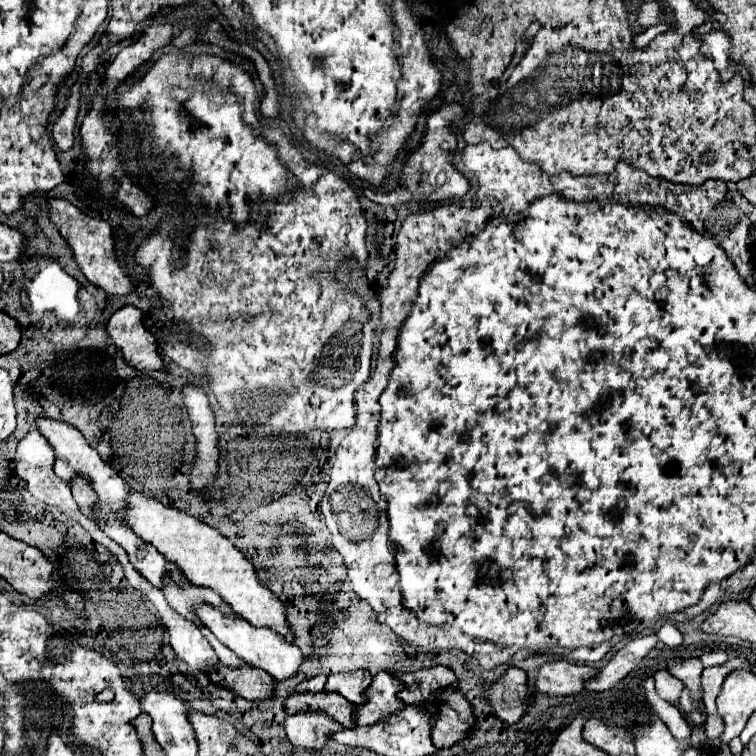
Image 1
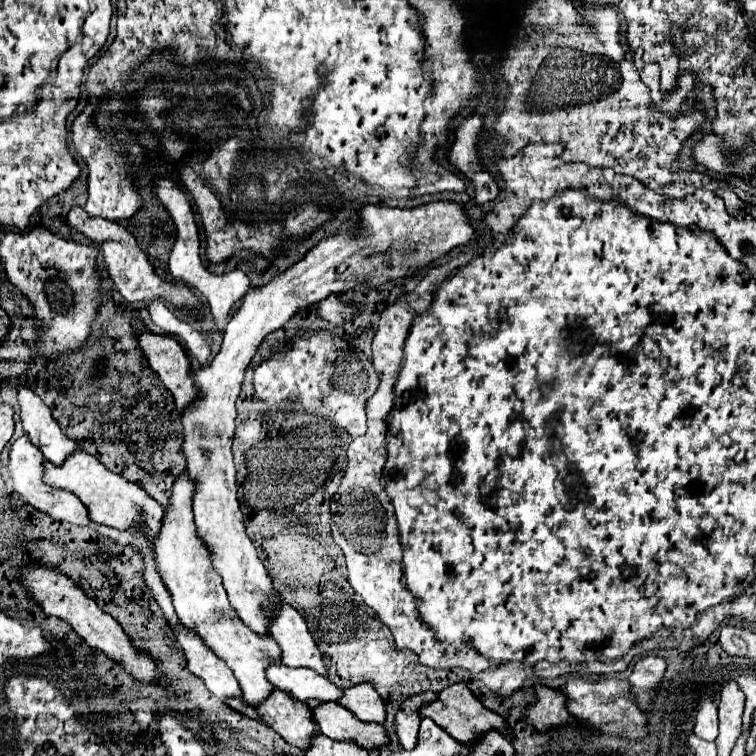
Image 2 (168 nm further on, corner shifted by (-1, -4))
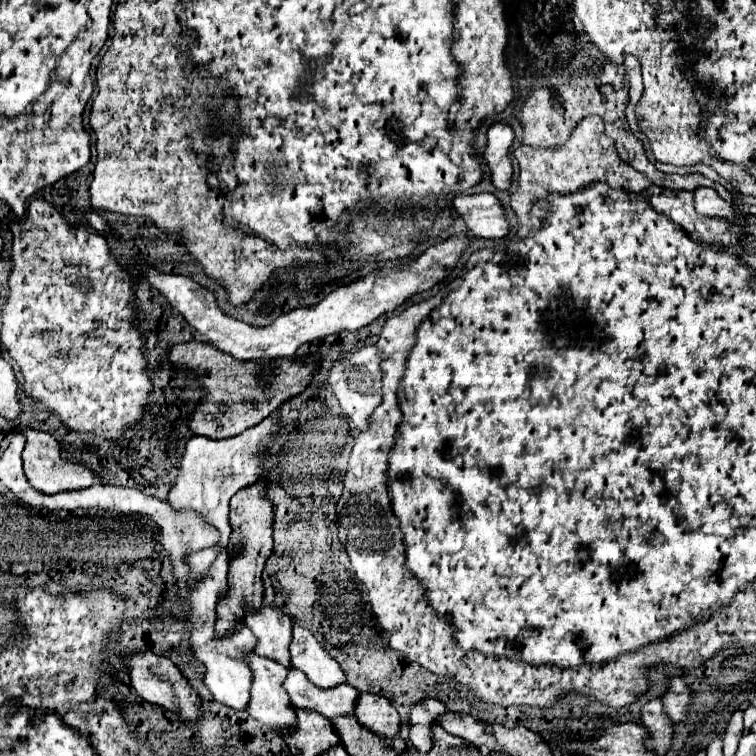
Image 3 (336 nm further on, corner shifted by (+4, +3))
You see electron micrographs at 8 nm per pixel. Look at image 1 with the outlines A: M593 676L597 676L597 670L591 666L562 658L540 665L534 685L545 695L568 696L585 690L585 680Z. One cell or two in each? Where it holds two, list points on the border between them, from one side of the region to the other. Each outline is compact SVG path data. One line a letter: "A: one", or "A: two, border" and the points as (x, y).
A: one

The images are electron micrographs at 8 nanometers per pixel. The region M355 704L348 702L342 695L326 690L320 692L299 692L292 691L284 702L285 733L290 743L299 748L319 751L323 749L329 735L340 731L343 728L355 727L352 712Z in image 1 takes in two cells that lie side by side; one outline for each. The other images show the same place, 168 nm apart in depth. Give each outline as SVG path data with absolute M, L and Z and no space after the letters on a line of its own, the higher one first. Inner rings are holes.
M326 690L320 692L292 691L284 702L284 712L287 715L304 711L322 711L340 723L343 728L355 727L352 712L355 704L348 702L342 695Z
M304 711L285 716L285 733L290 743L299 748L319 751L323 749L329 735L343 729L327 712Z

